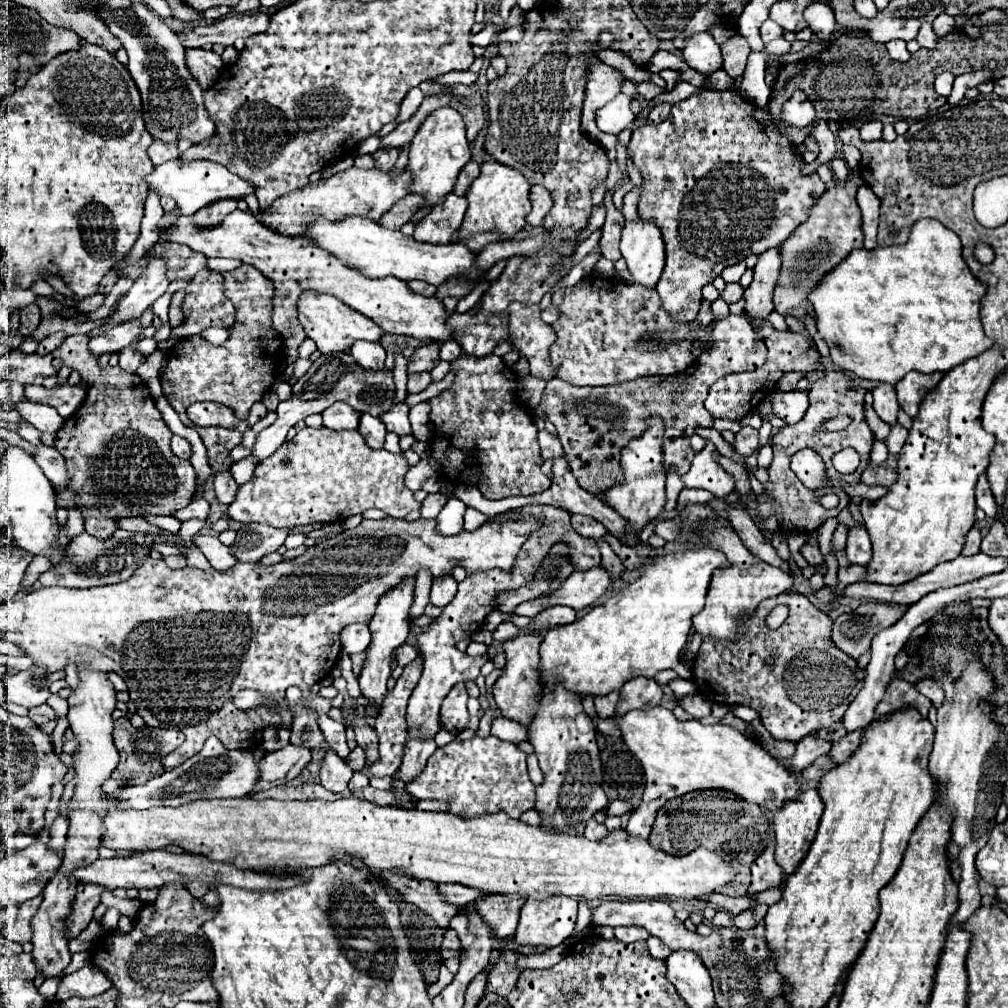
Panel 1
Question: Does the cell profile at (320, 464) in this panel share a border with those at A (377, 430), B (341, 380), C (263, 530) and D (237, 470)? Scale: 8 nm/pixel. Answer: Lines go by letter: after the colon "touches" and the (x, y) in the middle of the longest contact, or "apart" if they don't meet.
A: touches (366, 442)
B: touches (273, 453)
C: touches (270, 525)
D: touches (251, 475)

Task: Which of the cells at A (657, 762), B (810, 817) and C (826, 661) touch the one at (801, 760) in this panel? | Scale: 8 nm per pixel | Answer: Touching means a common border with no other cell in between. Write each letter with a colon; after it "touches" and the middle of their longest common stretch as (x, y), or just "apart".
A: touches (792, 770)
B: apart
C: touches (805, 735)

